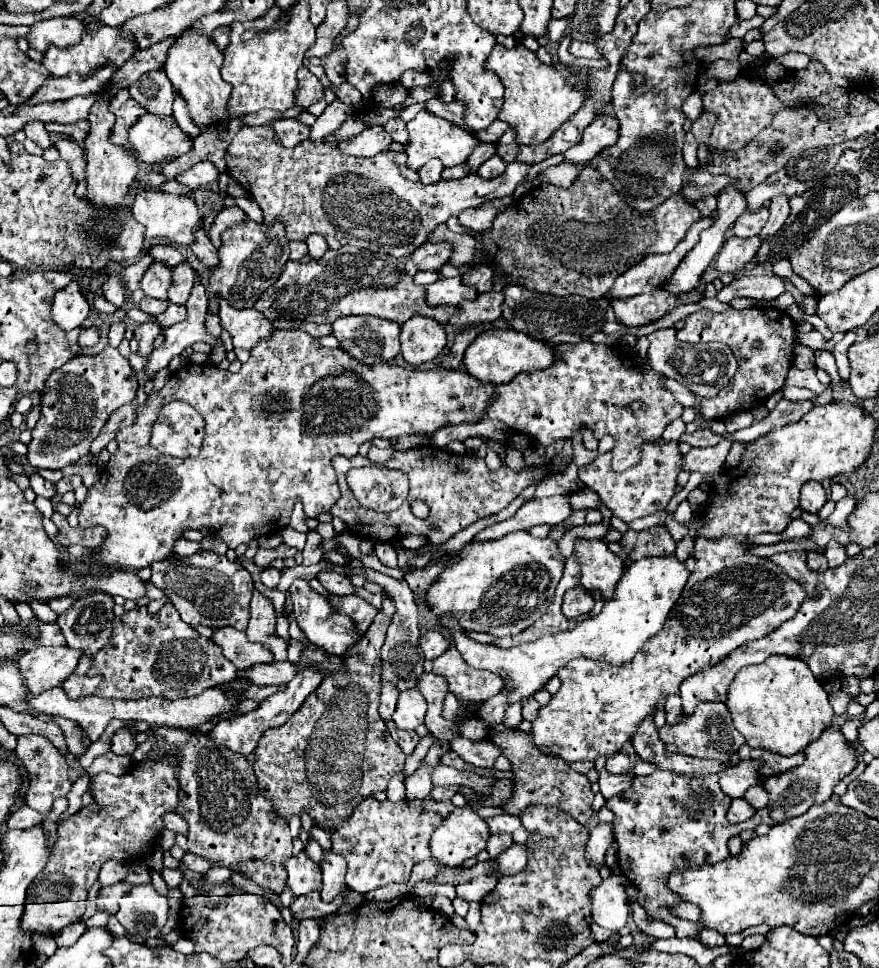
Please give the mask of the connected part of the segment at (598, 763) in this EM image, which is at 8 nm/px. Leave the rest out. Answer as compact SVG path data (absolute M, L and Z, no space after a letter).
M605 757L595 759L595 769L599 773L599 785L601 785L601 795L605 799L611 799L613 795L619 795L631 785L631 775L613 775L605 769Z

